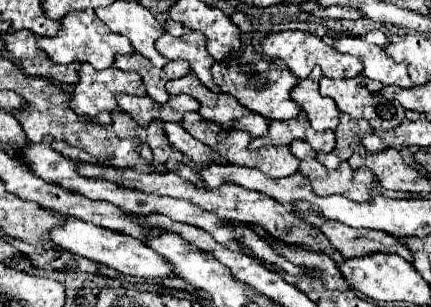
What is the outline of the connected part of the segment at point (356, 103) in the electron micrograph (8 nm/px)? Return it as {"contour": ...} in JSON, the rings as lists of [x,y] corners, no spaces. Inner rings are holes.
{"contour":[[[357,76],[357,78],[349,78],[349,80],[331,80],[331,78],[321,78],[319,80],[319,92],[323,96],[329,96],[335,100],[337,108],[345,114],[349,114],[351,118],[365,118],[373,130],[391,130],[395,126],[399,126],[405,120],[403,114],[403,106],[399,106],[399,102],[395,100],[385,100],[383,96],[379,96],[377,92],[381,90],[379,82],[373,82],[369,78]]]}

